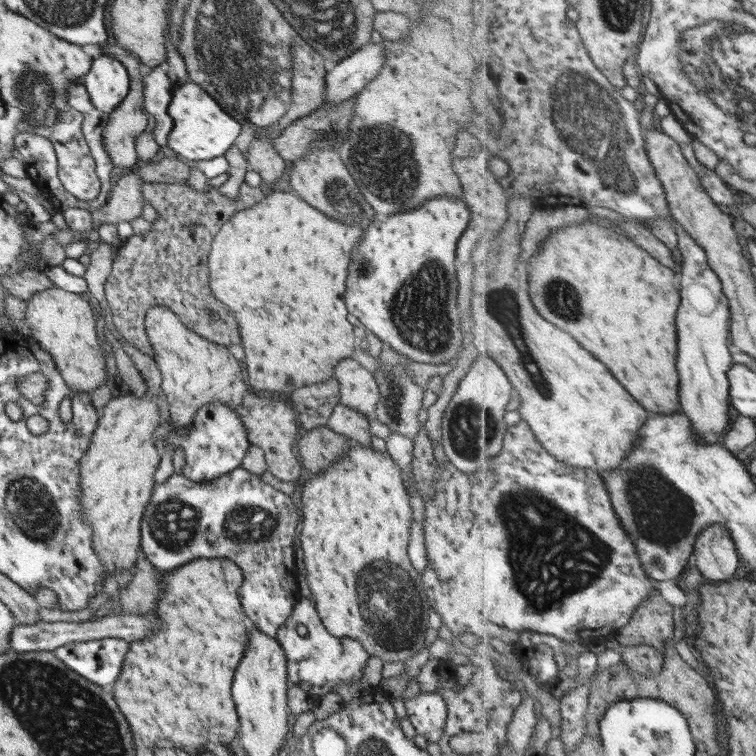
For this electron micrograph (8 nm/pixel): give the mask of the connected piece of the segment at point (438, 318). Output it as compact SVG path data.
M433 198L431 202L423 202L413 210L405 210L405 212L397 212L397 214L389 214L383 217L372 219L362 234L361 239L357 242L357 246L351 250L351 264L349 264L349 272L347 272L347 290L345 290L345 306L349 310L349 314L353 314L361 323L365 330L370 331L382 342L383 346L395 350L397 354L401 354L407 361L415 361L418 363L427 363L429 365L438 365L449 358L453 358L459 350L461 344L461 336L457 332L459 328L459 316L457 316L457 306L455 306L455 294L457 294L457 280L455 280L455 270L453 270L453 258L455 258L455 242L460 234L465 230L467 222L469 222L469 211L461 198Z

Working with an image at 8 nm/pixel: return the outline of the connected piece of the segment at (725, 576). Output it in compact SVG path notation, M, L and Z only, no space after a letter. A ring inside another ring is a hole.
M711 524L699 534L694 555L705 580L732 580L731 576L736 576L741 558L732 537L723 524Z

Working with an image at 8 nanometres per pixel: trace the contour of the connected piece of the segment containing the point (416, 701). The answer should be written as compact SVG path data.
M420 691L416 696L406 698L403 704L406 718L415 733L424 737L427 742L439 742L446 722L446 704L441 694L438 691Z

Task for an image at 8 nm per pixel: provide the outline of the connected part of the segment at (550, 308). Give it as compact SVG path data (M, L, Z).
M596 218L559 228L557 234L541 242L539 252L528 264L532 270L529 278L531 300L539 314L579 338L579 342L583 342L583 346L601 362L613 366L611 374L615 374L615 378L619 378L623 386L647 406L647 410L665 416L673 416L673 410L681 410L675 318L678 318L677 310L682 305L682 292L675 271L664 266L637 242L617 234L607 223Z

